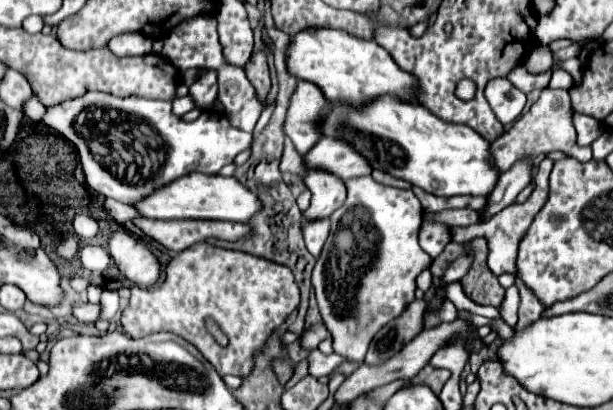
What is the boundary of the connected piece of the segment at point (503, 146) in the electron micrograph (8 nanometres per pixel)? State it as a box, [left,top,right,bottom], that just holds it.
[492,88,592,172]

